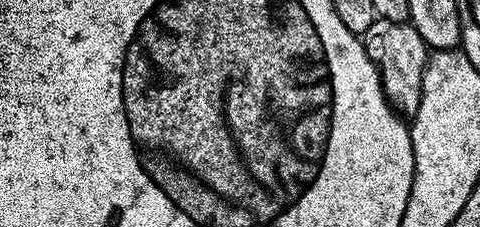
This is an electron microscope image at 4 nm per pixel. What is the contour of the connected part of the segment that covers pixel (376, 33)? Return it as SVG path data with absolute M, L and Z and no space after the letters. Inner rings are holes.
M377 18L363 34L362 44L367 55L378 65L381 84L393 107L404 116L412 117L422 102L423 71L426 69L429 48L419 31L408 22Z

